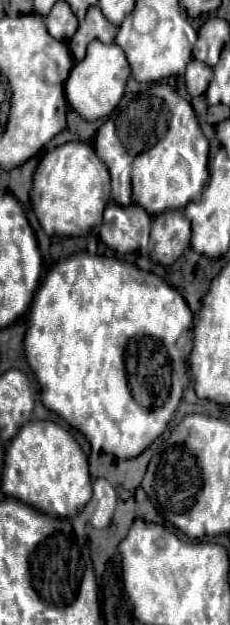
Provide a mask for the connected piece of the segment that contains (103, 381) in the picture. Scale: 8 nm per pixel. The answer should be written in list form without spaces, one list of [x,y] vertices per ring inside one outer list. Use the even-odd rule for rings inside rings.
[[[81,251],[81,253],[73,253],[67,259],[56,262],[44,277],[41,287],[35,293],[31,311],[29,311],[29,329],[25,333],[24,347],[29,367],[33,369],[35,377],[39,381],[39,385],[41,385],[41,401],[43,401],[43,405],[49,411],[57,413],[61,419],[65,419],[71,427],[79,429],[87,437],[87,441],[91,443],[93,453],[105,451],[105,453],[113,453],[115,457],[121,457],[121,459],[131,459],[131,457],[141,455],[167,429],[169,421],[173,419],[173,413],[175,413],[175,409],[177,409],[177,405],[181,401],[183,389],[189,383],[185,357],[191,353],[192,341],[193,313],[177,289],[167,285],[161,277],[157,277],[153,273],[147,273],[147,271],[141,271],[137,265],[131,265],[131,263],[113,257],[91,255],[87,251]]]

